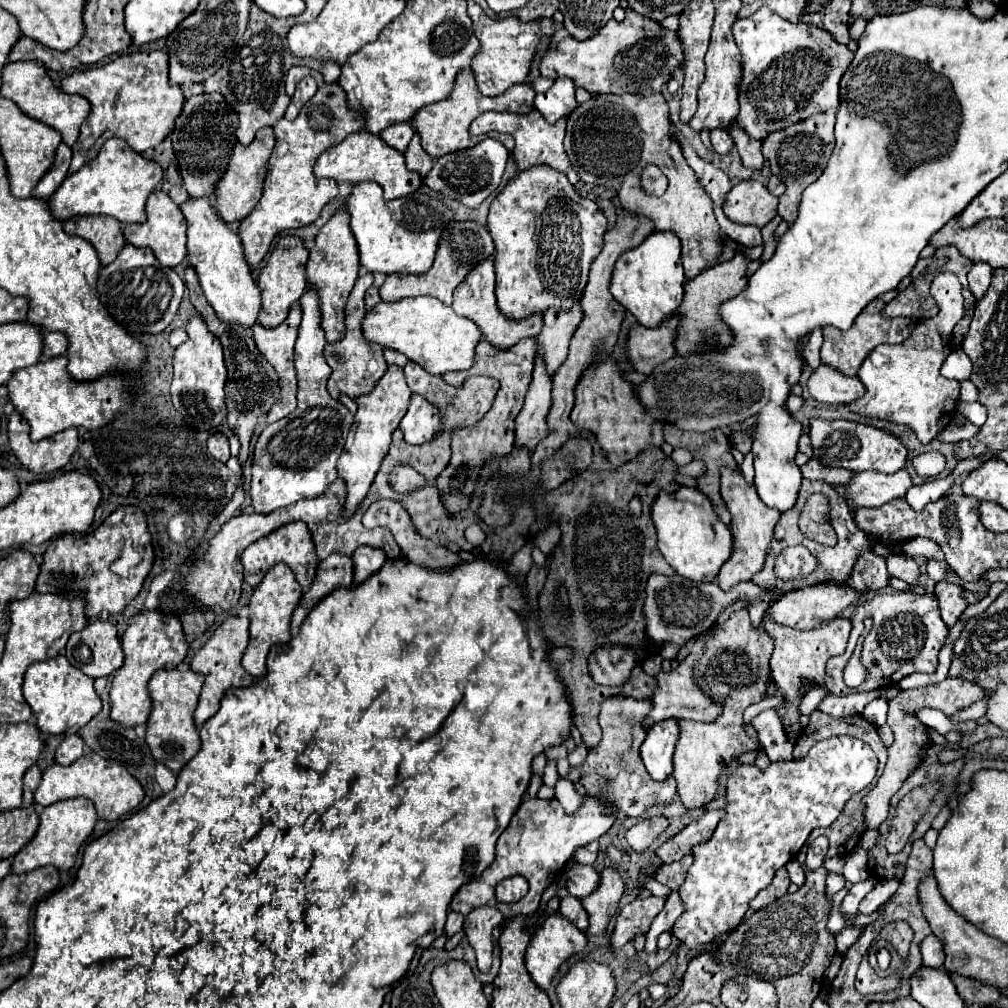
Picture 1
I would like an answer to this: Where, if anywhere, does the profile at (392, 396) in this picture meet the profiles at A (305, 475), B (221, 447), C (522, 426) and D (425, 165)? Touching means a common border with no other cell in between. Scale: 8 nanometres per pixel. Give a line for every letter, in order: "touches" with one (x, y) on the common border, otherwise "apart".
A: touches (343, 447)
B: apart
C: apart
D: apart

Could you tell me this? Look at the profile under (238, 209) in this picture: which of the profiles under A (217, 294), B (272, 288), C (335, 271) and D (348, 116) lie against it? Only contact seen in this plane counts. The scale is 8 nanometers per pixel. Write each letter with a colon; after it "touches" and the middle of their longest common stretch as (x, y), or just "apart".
A: touches (220, 216)
B: apart
C: apart
D: touches (265, 177)

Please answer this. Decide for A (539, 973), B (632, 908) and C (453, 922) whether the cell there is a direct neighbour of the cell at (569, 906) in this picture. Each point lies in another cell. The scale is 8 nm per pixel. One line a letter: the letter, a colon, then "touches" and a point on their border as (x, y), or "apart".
A: touches (571, 922)
B: apart
C: apart

